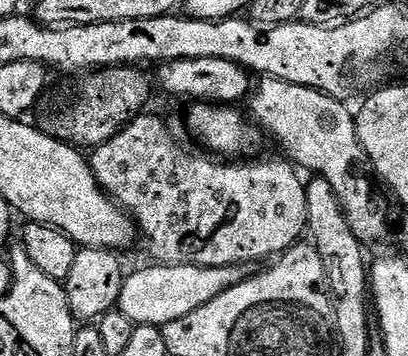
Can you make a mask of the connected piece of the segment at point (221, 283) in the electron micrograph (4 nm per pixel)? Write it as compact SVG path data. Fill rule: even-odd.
M150 264L144 270L136 274L128 273L123 280L121 296L117 309L125 312L129 320L133 320L136 326L158 326L160 328L169 325L173 320L181 320L181 316L189 316L189 312L197 312L201 304L209 304L209 300L217 300L221 292L229 292L237 284L241 284L250 278L253 270L250 265L238 266L165 266L162 264Z

